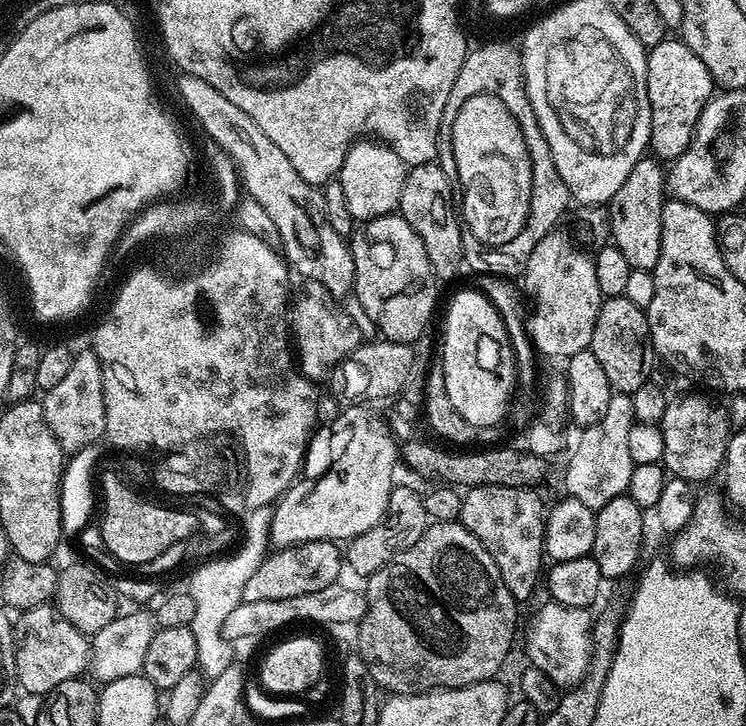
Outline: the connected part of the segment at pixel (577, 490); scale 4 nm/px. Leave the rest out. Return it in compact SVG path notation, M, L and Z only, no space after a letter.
M613 394L610 406L606 406L604 417L581 431L579 440L575 441L567 457L568 469L564 472L564 486L571 499L582 502L582 506L599 510L606 506L606 502L610 502L610 498L618 498L627 493L634 467L630 456L629 437L635 420L631 395Z

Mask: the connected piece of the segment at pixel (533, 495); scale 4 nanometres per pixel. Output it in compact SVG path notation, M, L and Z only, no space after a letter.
M478 486L463 493L459 523L486 546L490 558L494 558L494 566L498 566L498 574L502 574L502 582L506 582L506 590L518 602L531 598L539 582L541 585L546 568L546 505L538 493L536 488L518 486Z

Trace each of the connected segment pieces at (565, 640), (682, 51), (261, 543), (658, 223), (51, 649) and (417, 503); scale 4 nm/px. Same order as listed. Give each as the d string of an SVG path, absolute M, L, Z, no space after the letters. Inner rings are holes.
M555 602L536 616L532 633L528 636L528 656L531 667L542 670L560 689L567 690L579 685L588 670L592 658L592 626L594 616L589 609L562 606Z
M666 38L658 46L647 49L646 55L652 111L650 148L661 161L673 162L690 146L698 118L714 95L712 75L706 66L702 66L702 58L698 58L698 54L694 54L680 38Z
M272 508L245 512L242 521L244 521L244 532L242 528L238 543L232 549L237 548L232 553L229 551L227 554L213 556L212 559L197 563L194 567L196 569L192 572L190 591L196 610L190 627L198 642L196 663L199 671L208 678L222 674L222 670L234 663L232 648L220 635L223 634L224 628L226 632L226 625L231 621L234 610L242 603L242 590L246 590L246 582L254 578L258 566L262 566L264 557L270 552L268 527L272 524Z
M645 154L639 162L634 166L634 170L630 170L630 174L626 178L626 182L622 182L622 186L618 186L618 194L614 194L614 198L608 201L606 207L610 214L610 233L611 243L615 244L618 250L622 250L622 255L626 257L626 262L630 262L630 266L638 270L646 270L651 272L658 262L658 254L662 250L662 210L666 199L666 168L663 163L655 155Z
M51 603L25 608L14 624L16 639L16 678L21 689L39 698L47 697L67 680L85 675L90 668L90 640Z
M393 487L386 514L378 522L378 526L370 526L370 530L347 541L347 567L349 564L361 578L374 575L378 570L382 570L382 566L386 566L386 562L402 554L402 550L410 550L410 546L414 546L414 542L418 542L418 538L426 534L429 523L423 495L419 491L416 493L412 488Z

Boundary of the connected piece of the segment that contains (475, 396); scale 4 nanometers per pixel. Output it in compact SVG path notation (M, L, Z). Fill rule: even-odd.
M460 292L449 302L440 360L446 394L450 394L454 410L482 430L494 427L507 414L508 403L514 399L517 361L499 311L481 292Z

